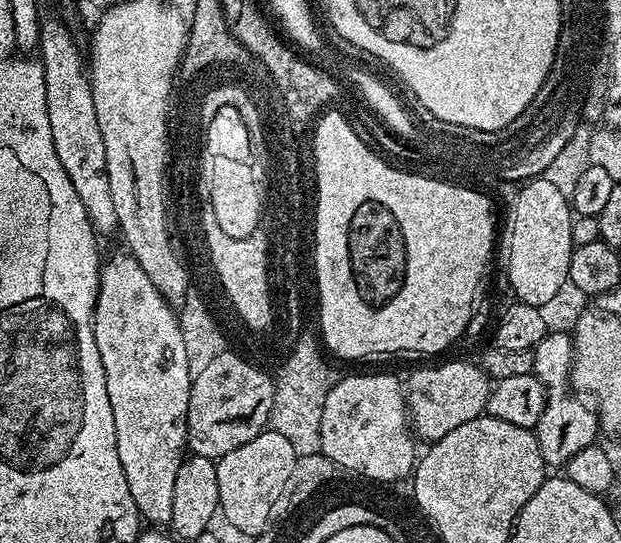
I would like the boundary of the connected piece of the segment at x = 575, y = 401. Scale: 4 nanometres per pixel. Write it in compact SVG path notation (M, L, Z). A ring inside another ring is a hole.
M550 331L531 352L533 355L532 372L544 384L544 390L548 396L546 407L542 407L542 419L538 419L534 430L538 439L538 451L542 451L545 466L564 467L570 459L574 459L574 455L578 455L578 451L582 451L582 447L597 444L599 437L596 436L601 436L602 433L600 418L591 404L583 405L579 401L581 398L572 388L570 380L573 358L572 338L567 332Z

